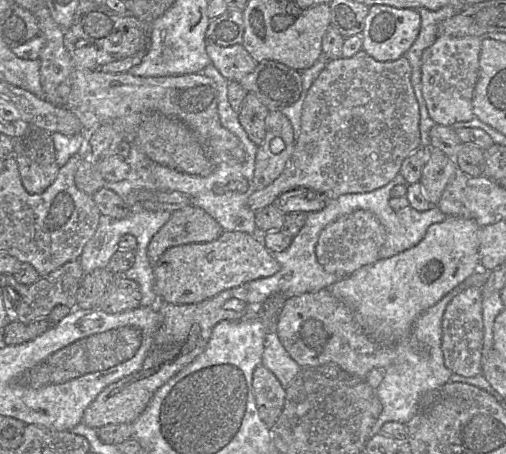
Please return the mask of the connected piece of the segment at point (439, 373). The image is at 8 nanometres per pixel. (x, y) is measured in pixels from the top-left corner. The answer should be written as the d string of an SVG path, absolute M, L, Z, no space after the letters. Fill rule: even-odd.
M478 269L474 274L447 293L435 305L424 311L416 319L411 334L396 344L396 358L385 369L382 382L376 389L382 404L382 411L370 431L370 437L379 434L386 422L406 424L418 412L418 401L422 396L440 388L447 382L452 372L445 366L441 349L442 318L447 305L461 291L469 287L482 288L488 280L490 271Z

